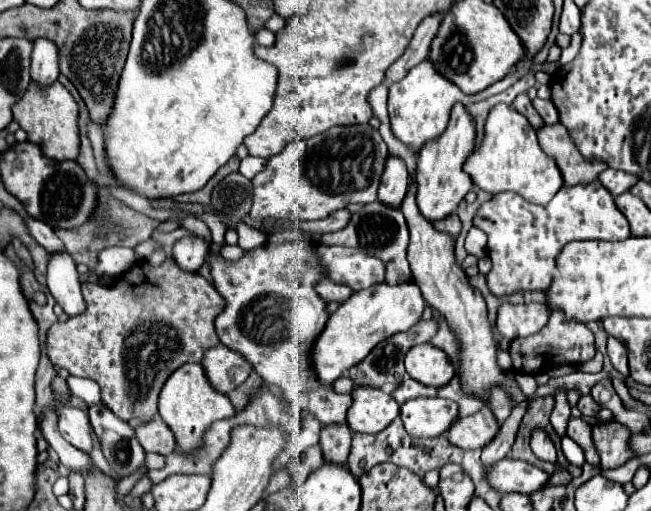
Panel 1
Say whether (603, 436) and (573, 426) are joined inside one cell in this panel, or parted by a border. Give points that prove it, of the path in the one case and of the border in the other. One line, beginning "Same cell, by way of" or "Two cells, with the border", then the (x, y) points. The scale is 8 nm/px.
Two cells, with the border (593, 427), (593, 440), (595, 446), (597, 447), (599, 458), (601, 459), (601, 468)

